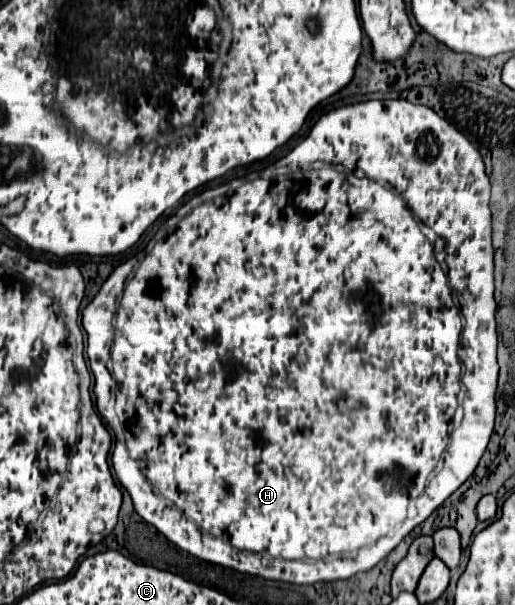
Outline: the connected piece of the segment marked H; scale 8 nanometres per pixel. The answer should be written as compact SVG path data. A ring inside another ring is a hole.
M368 100L326 112L314 124L310 134L288 156L284 156L278 166L290 168L290 174L270 180L235 178L204 190L203 193L210 193L210 199L186 214L176 228L168 228L168 232L154 246L144 249L137 262L130 260L118 266L106 278L100 292L84 308L82 326L88 334L86 354L96 382L96 410L116 436L112 466L118 482L132 496L134 510L140 518L162 532L172 544L200 560L268 580L314 585L316 582L346 580L376 566L404 540L404 536L422 524L468 480L490 442L494 432L499 374L490 180L484 172L480 152L462 132L450 126L432 108L416 106L408 100ZM316 160L334 166L344 164L348 168L362 168L364 178L336 172L334 168L314 170L310 166ZM414 216L446 240L450 284L434 258L432 244L420 232ZM452 290L458 294L458 302L466 318L463 332L460 310L452 300ZM462 365L464 372L461 381L466 387L462 398L464 418L454 430L454 440L451 442Z

